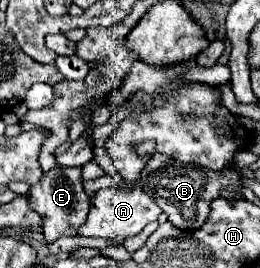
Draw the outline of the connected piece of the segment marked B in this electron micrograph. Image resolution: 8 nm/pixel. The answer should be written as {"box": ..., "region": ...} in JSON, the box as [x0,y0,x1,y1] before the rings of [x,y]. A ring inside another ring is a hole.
{"box":[133,154,241,230],"region":[[[155,154],[149,164],[145,166],[145,172],[141,172],[141,178],[133,184],[141,184],[145,188],[145,192],[149,192],[149,196],[153,196],[153,200],[157,200],[159,208],[169,216],[169,220],[183,230],[197,230],[201,228],[201,224],[205,224],[207,216],[209,216],[209,204],[219,198],[221,190],[231,190],[235,194],[241,194],[241,180],[239,180],[239,172],[235,170],[207,170],[203,166],[195,166],[195,164],[181,164],[177,160],[169,160],[163,154]]]}

